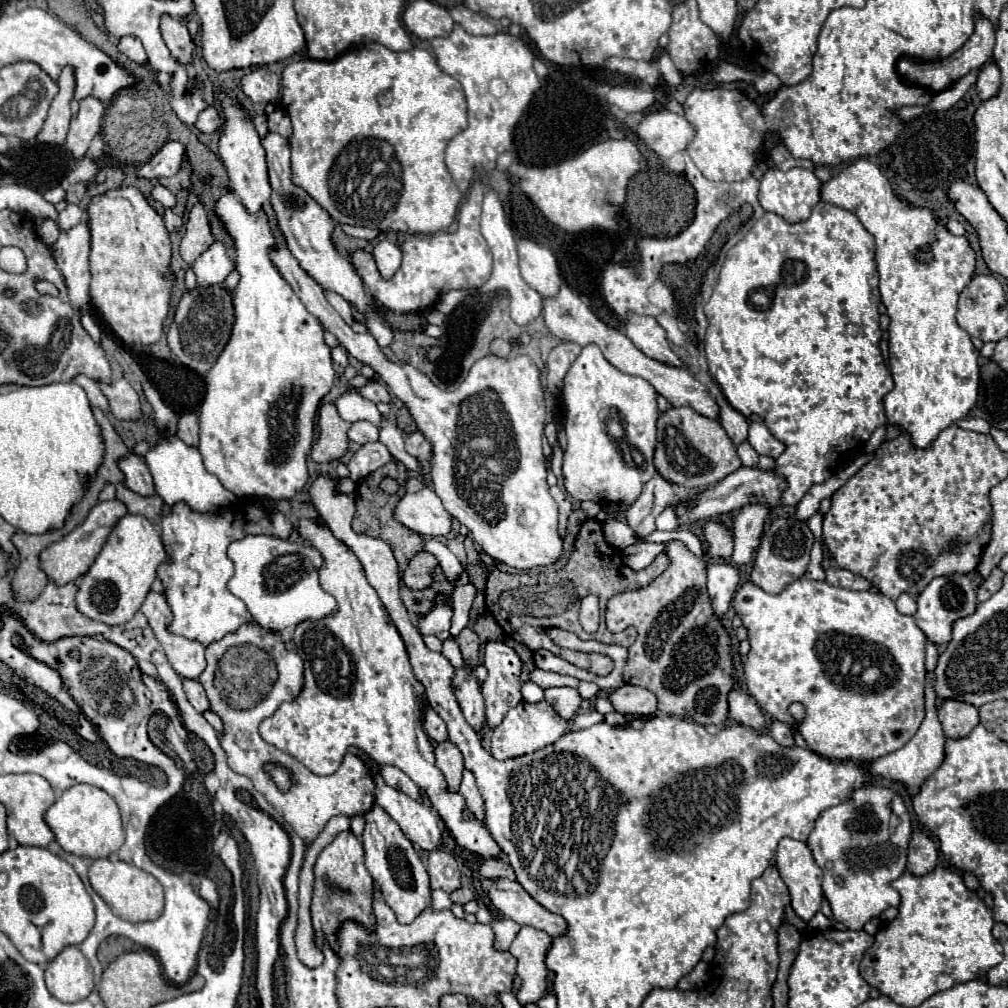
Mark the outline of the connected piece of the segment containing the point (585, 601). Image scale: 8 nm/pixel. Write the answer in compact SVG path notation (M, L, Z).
M594 594L582 598L580 624L586 632L596 632L596 628L598 628L598 598Z

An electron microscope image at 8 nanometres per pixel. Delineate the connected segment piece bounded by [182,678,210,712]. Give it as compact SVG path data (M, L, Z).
M182 678L182 684L184 684L184 692L188 696L188 702L198 710L198 712L204 712L210 708L208 704L208 698L206 698L206 692L202 688L200 682L196 680L190 680L190 678Z

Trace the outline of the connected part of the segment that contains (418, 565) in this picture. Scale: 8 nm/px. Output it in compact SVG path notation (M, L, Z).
M418 552L412 558L412 562L408 564L408 568L404 570L402 578L404 578L406 586L412 590L422 590L422 588L430 586L430 582L432 582L430 574L436 564L438 564L438 560L430 552Z

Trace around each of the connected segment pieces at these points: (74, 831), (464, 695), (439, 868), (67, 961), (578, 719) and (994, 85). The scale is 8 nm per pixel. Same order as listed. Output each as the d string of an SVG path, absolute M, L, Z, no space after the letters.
M76 784L68 788L46 812L46 824L56 834L56 842L70 854L88 858L116 858L124 844L124 828L120 820L120 808L114 798L104 790L90 784Z
M466 668L456 670L452 686L454 686L456 698L458 698L458 704L462 708L466 722L476 732L480 732L486 718L484 718L484 698L480 694L480 684L478 684L476 676Z
M432 850L428 854L428 874L430 874L430 888L444 890L448 894L460 888L460 870L458 860L452 852Z
M78 946L64 948L46 968L46 986L60 1002L88 998L94 988L92 968Z
M596 710L580 712L580 714L574 716L570 728L572 728L572 730L582 730L582 728L590 728L590 726L594 726L594 724L598 724L598 722L602 722L602 720L604 720L604 716L598 714Z
M986 62L978 70L978 78L976 78L974 88L982 100L988 100L998 92L998 86L1000 86L1000 70L996 68L994 62Z

